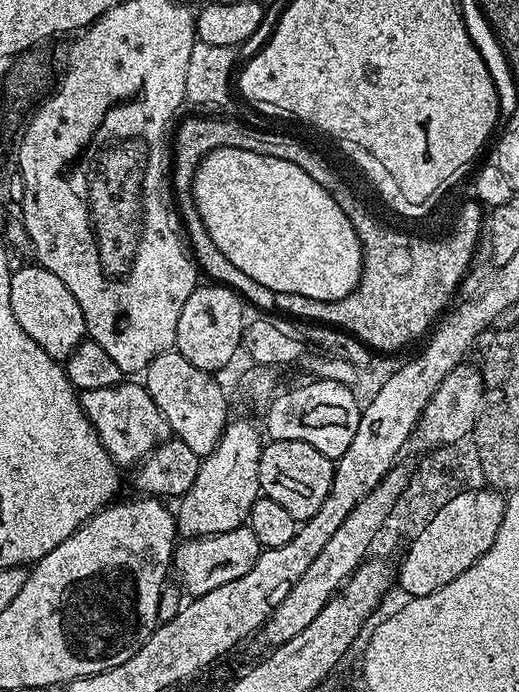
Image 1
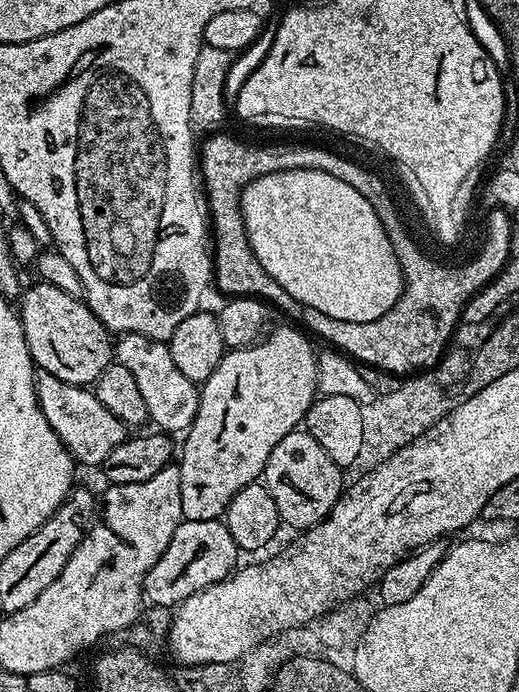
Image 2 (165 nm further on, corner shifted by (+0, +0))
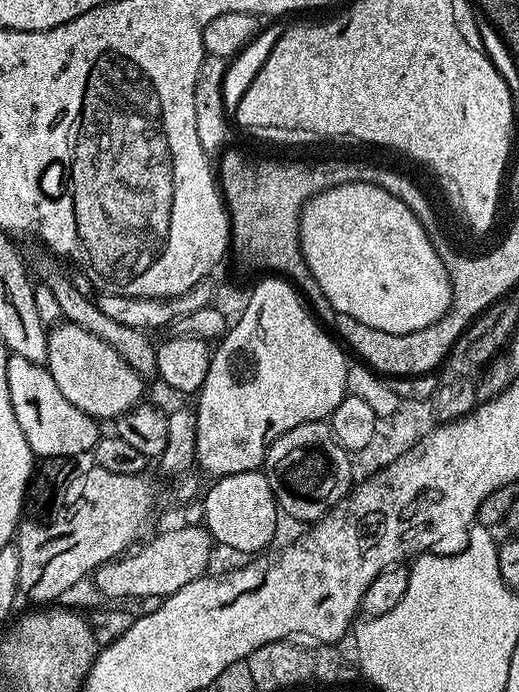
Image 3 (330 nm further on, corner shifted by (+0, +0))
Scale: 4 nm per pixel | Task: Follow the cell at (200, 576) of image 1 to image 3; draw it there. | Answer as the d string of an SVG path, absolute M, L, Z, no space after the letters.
M203 526L179 527L158 533L149 544L141 543L123 558L109 560L96 569L94 581L96 580L97 590L102 595L109 596L112 599L109 601L112 602L122 602L118 600L124 600L127 596L163 598L205 575L209 571L208 559L212 556L212 548L214 549L211 534Z

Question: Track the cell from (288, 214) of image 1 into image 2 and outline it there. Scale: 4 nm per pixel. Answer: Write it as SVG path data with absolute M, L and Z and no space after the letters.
M303 168L302 170L271 172L260 176L257 180L252 180L244 187L244 192L240 196L240 209L248 241L258 262L262 262L262 270L266 270L266 274L270 274L270 278L274 278L274 282L278 282L278 286L282 286L282 290L286 290L286 294L290 294L290 298L294 298L299 304L305 304L314 310L322 310L322 314L326 314L330 318L338 318L342 322L374 322L385 316L404 293L404 275L400 269L400 262L396 257L394 246L374 210L374 206L370 206L370 202L366 202L366 198L362 198L362 194L358 194L358 190L354 190L354 186L350 186L350 182L346 182L334 174L326 174L322 170Z

